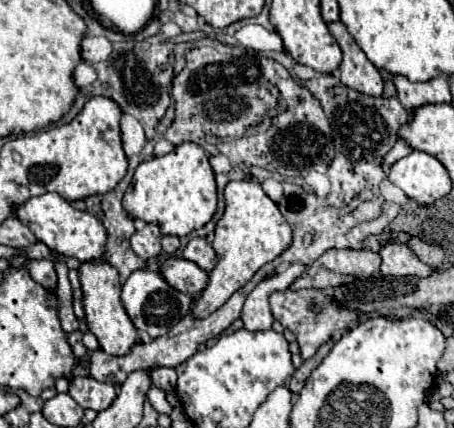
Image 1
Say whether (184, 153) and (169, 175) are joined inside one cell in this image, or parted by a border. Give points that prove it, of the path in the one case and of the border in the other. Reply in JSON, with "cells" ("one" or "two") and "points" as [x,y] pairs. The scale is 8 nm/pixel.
{"cells":"one","points":[[174,166]]}

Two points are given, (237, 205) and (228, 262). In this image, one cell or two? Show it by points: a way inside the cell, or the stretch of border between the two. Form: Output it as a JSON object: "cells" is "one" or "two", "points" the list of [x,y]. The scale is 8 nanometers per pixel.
{"cells":"one","points":[[240,220]]}

